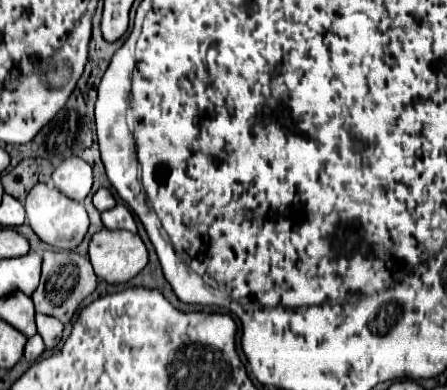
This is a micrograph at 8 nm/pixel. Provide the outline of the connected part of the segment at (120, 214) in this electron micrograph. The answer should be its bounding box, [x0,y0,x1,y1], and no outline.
[102,205,138,233]

